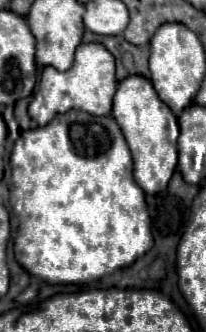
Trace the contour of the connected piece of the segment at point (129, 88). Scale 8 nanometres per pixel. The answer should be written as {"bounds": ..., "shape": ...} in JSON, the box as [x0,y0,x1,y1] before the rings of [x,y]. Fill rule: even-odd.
{"bounds":[113,75,179,195],"shape":[[[141,75],[125,77],[113,99],[113,119],[119,123],[135,163],[135,181],[147,195],[161,193],[178,163],[177,139],[179,125],[176,116],[155,93],[149,79]]]}

